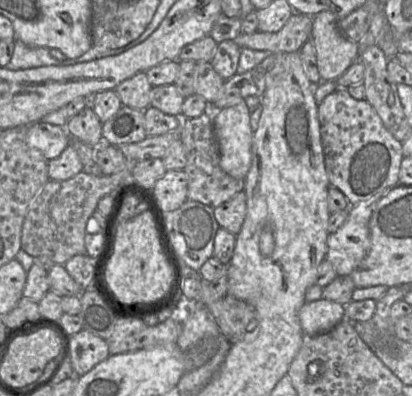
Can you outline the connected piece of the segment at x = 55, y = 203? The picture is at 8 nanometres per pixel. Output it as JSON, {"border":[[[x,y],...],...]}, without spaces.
{"border":[[[127,160],[126,166],[111,175],[94,176],[84,171],[65,181],[49,180],[32,199],[25,216],[21,250],[36,258],[49,257],[55,264],[64,265],[78,254],[86,254],[86,225],[93,215],[98,202],[104,196],[115,194],[115,189],[125,179],[132,176],[133,163]]]}

